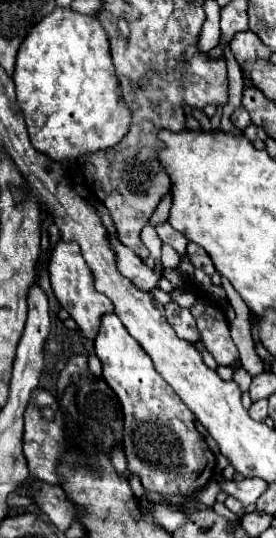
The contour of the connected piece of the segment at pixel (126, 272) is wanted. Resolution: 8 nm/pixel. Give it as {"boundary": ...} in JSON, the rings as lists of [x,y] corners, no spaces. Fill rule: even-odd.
{"boundary":[[[110,235],[110,245],[116,253],[116,267],[124,277],[128,277],[140,291],[152,291],[158,287],[160,277],[154,269],[148,269],[130,247],[126,247],[116,235]]]}

